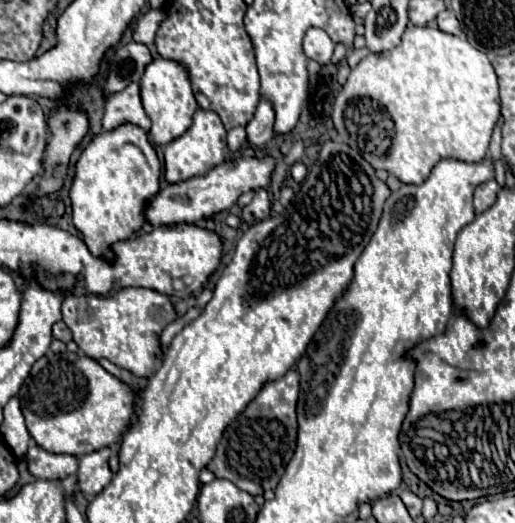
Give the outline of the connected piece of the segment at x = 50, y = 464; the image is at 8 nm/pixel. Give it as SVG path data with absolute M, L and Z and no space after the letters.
M38 445L28 447L28 471L36 479L64 479L78 471L78 461L74 455L54 455Z

